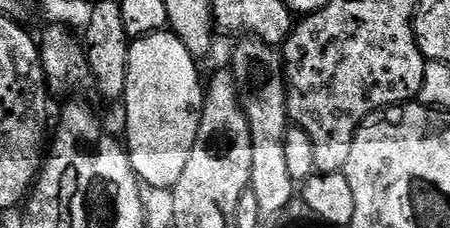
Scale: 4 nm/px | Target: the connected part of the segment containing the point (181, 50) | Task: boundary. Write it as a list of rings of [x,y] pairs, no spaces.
[[[173,32],[139,37],[130,46],[127,59],[126,139],[130,167],[142,185],[173,190],[184,175],[184,163],[198,134],[198,119],[204,100],[204,81],[198,78],[199,62]]]

